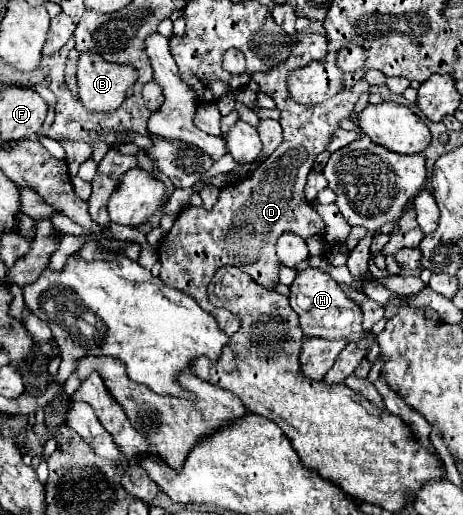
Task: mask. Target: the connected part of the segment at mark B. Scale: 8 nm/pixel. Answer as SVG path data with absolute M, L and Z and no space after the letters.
M81 53L77 63L79 101L87 111L109 113L125 101L125 91L137 81L131 65L115 65L95 53Z

